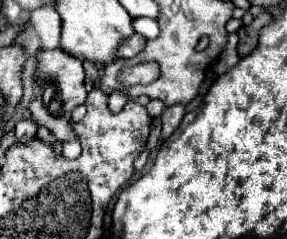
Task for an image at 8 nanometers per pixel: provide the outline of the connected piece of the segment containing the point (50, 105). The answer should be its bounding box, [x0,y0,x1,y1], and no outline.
[29,49,87,141]

